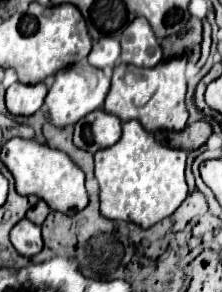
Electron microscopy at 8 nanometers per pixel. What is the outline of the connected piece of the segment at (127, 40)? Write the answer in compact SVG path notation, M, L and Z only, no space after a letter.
M142 16L134 18L124 28L122 38L120 38L120 46L122 46L120 60L126 64L154 68L162 60L160 42L156 40L150 24Z

